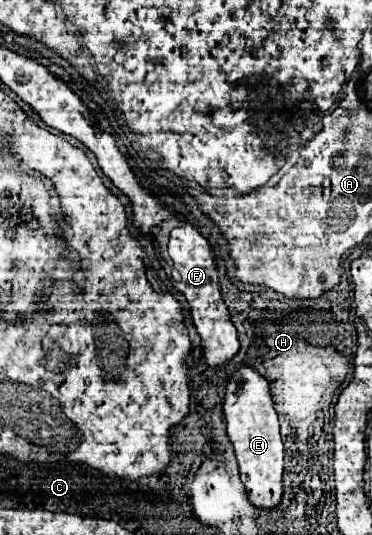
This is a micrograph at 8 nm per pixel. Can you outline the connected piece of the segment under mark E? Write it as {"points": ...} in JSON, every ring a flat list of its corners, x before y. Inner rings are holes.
{"points":[[239,365,227,381,223,413,227,421,227,435,233,443,239,473,255,507,273,509,281,501,283,493,283,441,279,435,279,419,275,403,271,399,271,389,267,377,257,373,249,365],[237,377,243,381,241,391,237,391]]}

